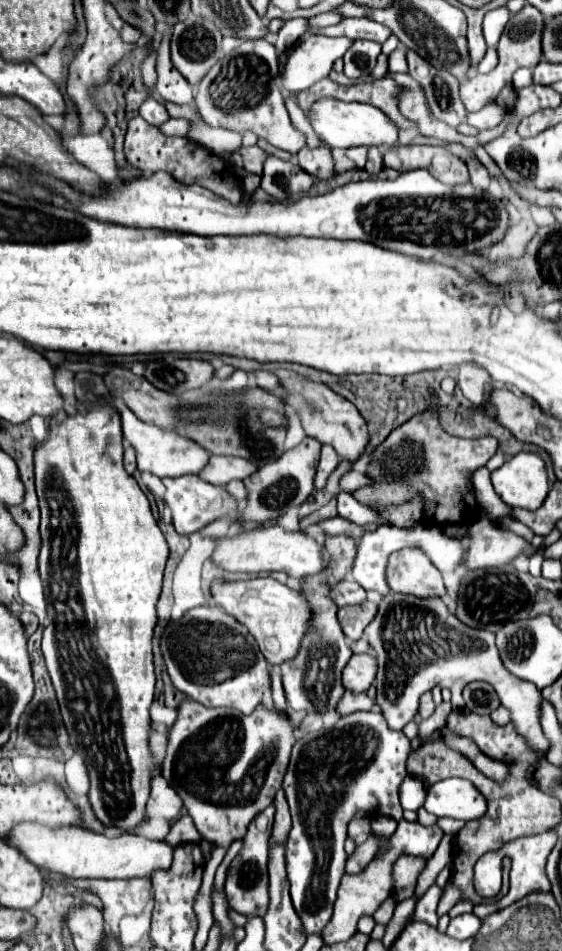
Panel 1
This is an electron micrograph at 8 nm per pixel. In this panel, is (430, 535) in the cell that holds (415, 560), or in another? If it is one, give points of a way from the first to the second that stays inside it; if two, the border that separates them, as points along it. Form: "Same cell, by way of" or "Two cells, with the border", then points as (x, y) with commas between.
Two cells, with the border (391, 591), (386, 582), (385, 571), (388, 556), (392, 552), (397, 552), (404, 548), (420, 549), (441, 572)

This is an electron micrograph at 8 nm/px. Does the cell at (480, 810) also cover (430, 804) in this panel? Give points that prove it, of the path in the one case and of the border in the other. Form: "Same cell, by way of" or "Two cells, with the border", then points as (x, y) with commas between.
Same cell, by way of (455, 802)

